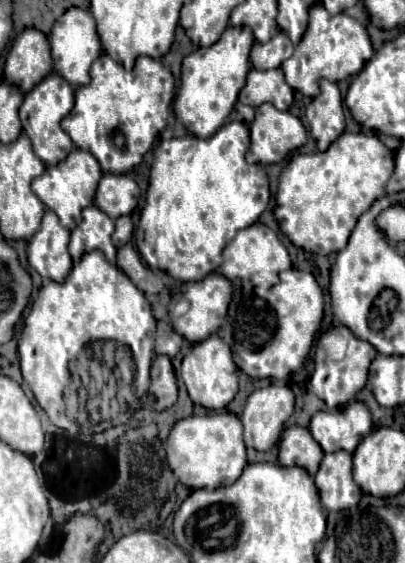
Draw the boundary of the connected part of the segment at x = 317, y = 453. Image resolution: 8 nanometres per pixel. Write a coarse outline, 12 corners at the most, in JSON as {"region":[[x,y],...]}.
{"region":[[306,427],[282,433],[278,463],[318,471],[322,447]]}

